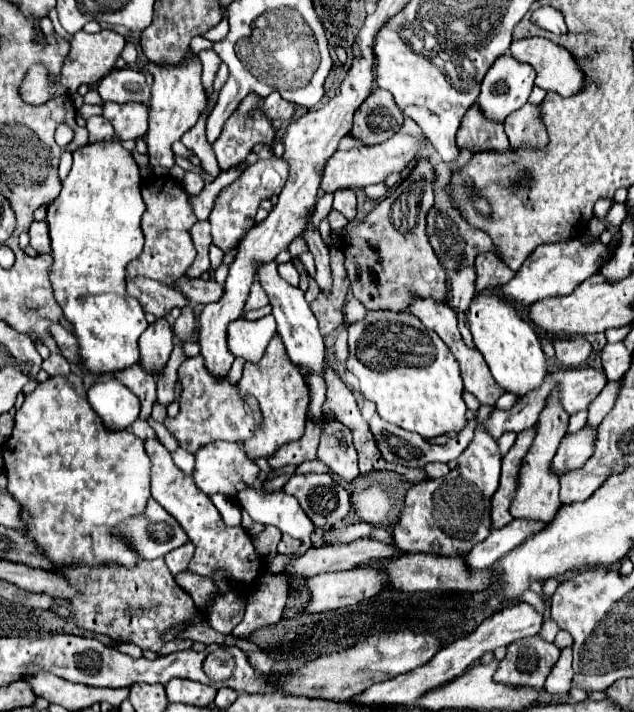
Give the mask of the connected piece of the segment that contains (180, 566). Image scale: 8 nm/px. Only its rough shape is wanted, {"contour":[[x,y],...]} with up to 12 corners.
{"contour":[[192,543],[174,549],[164,557],[168,569],[176,575],[188,571],[194,557]]}

